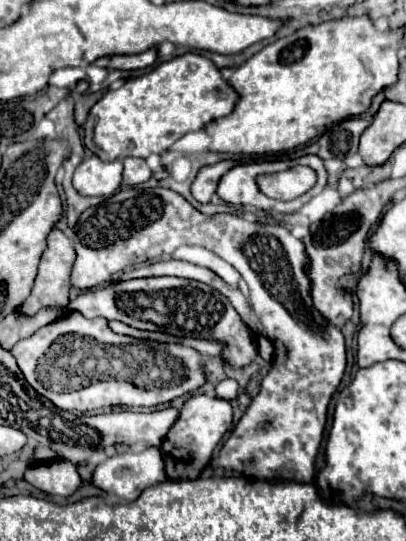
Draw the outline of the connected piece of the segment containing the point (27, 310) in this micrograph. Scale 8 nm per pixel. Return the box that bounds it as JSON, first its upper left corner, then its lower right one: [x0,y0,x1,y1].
[19,228,75,314]

